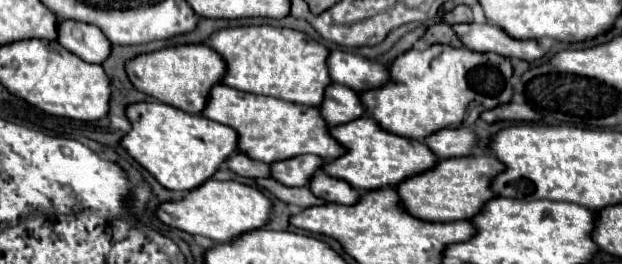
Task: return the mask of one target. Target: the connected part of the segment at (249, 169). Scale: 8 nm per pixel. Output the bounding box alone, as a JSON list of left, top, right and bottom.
[226,153,270,177]

